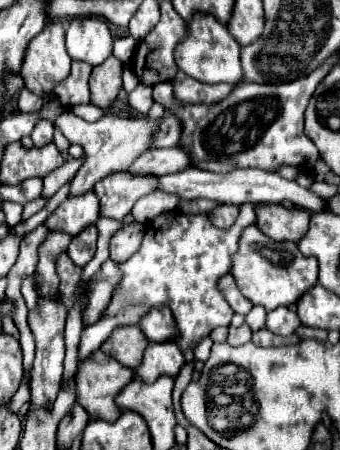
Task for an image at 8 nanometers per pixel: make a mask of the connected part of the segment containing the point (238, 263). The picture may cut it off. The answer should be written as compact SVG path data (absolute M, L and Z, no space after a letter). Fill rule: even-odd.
M250 224L242 230L238 252L232 256L230 274L234 276L236 286L244 298L248 298L252 304L264 306L270 312L278 306L294 304L318 282L318 260L312 256L302 256L296 242L274 242L254 224Z

